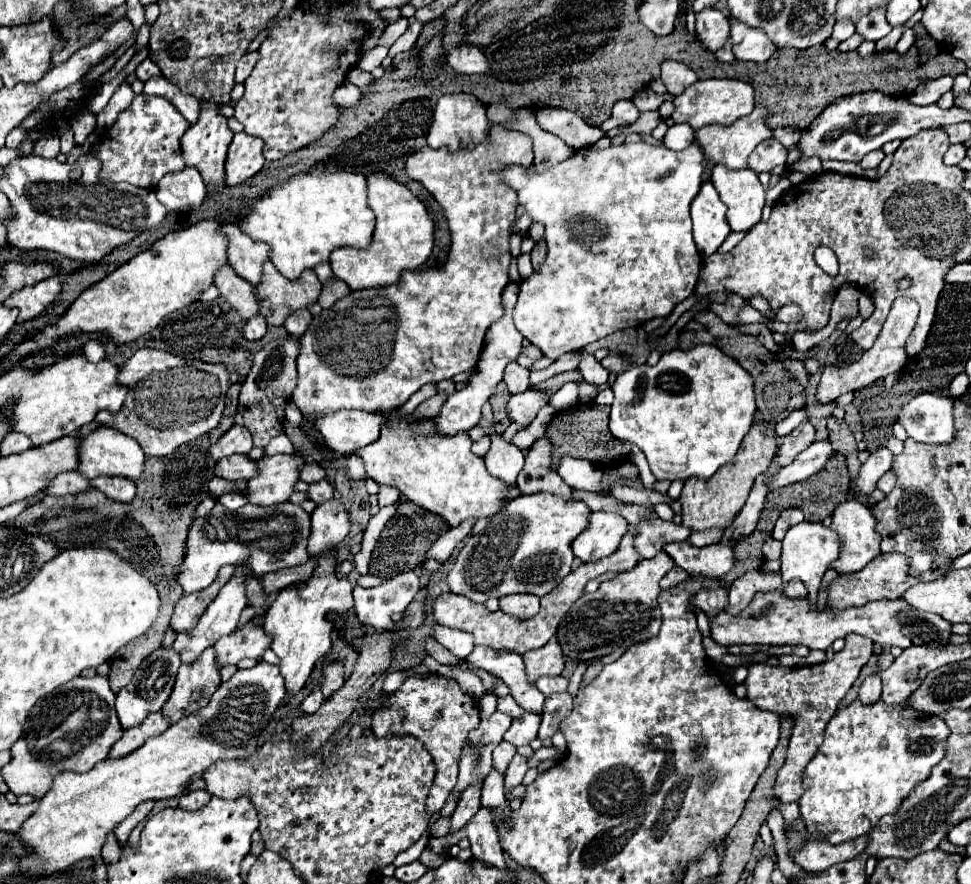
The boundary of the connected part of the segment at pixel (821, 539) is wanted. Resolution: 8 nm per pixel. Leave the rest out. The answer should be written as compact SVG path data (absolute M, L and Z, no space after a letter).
M801 522L797 526L791 526L783 538L783 552L781 552L781 578L783 582L789 580L803 580L809 590L809 601L815 605L819 591L819 584L823 574L829 570L829 566L835 562L839 554L839 538L833 530L815 524L815 522Z

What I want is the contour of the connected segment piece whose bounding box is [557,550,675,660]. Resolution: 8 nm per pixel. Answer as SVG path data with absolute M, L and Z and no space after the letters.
M661 550L657 556L653 556L651 560L641 560L633 570L629 572L621 572L617 574L613 580L603 582L597 592L593 594L583 594L565 614L565 618L559 624L557 630L557 640L561 644L561 650L565 654L565 658L569 660L591 660L591 658L599 658L605 654L611 654L615 650L627 650L639 642L647 642L651 638L655 638L655 634L659 634L661 628L661 610L657 604L659 598L659 580L675 566L675 562Z

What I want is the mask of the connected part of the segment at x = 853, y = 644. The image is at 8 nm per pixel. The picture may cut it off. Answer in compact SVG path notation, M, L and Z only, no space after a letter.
M847 634L845 648L823 664L789 668L789 666L771 666L761 662L761 664L751 664L747 668L749 670L749 676L745 678L747 698L761 710L775 712L779 716L789 716L793 720L793 734L789 738L787 760L781 766L773 786L775 796L781 802L791 802L801 798L803 772L823 742L823 730L827 722L833 718L841 698L845 698L847 690L857 680L861 666L865 664L867 658L871 658L871 654L873 654L873 642L869 638Z

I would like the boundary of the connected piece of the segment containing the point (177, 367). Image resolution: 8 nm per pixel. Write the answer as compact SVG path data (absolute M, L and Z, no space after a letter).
M139 348L120 366L117 383L131 388L129 400L125 400L117 414L99 412L95 420L101 426L111 426L135 438L147 456L167 456L177 446L207 434L219 424L229 388L229 372L225 364L209 364L203 360L187 362L165 350Z

